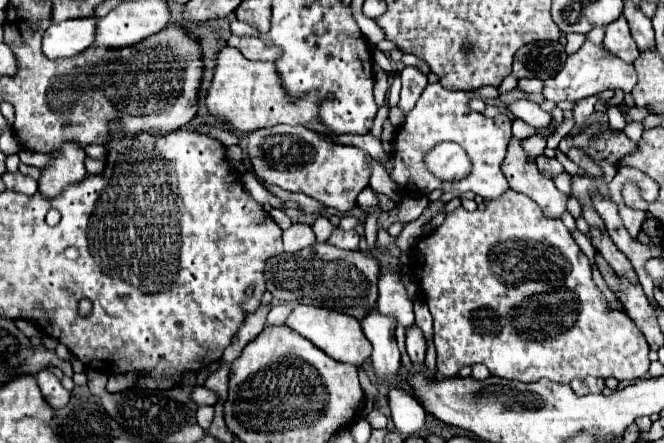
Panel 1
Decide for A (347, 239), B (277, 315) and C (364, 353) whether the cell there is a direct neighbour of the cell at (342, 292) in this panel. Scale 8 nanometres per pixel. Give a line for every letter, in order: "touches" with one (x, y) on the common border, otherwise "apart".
A: touches (341, 248)
B: touches (284, 302)
C: touches (331, 309)

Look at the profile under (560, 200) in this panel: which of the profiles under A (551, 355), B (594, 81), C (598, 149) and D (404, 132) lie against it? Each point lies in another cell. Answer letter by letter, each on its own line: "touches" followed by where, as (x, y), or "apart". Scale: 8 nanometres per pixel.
A: touches (534, 202)
B: apart
C: apart
D: touches (502, 161)

